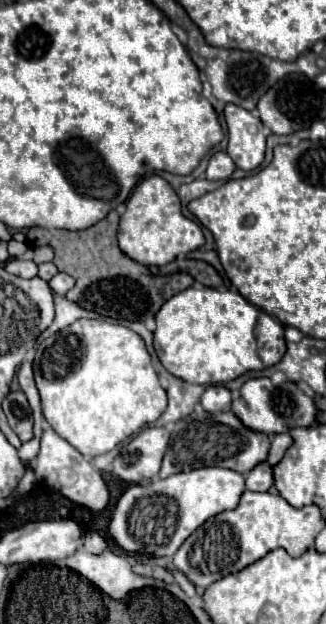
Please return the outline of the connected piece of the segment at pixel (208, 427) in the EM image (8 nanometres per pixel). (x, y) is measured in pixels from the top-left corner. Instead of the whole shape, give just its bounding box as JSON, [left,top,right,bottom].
[159,409,269,477]

